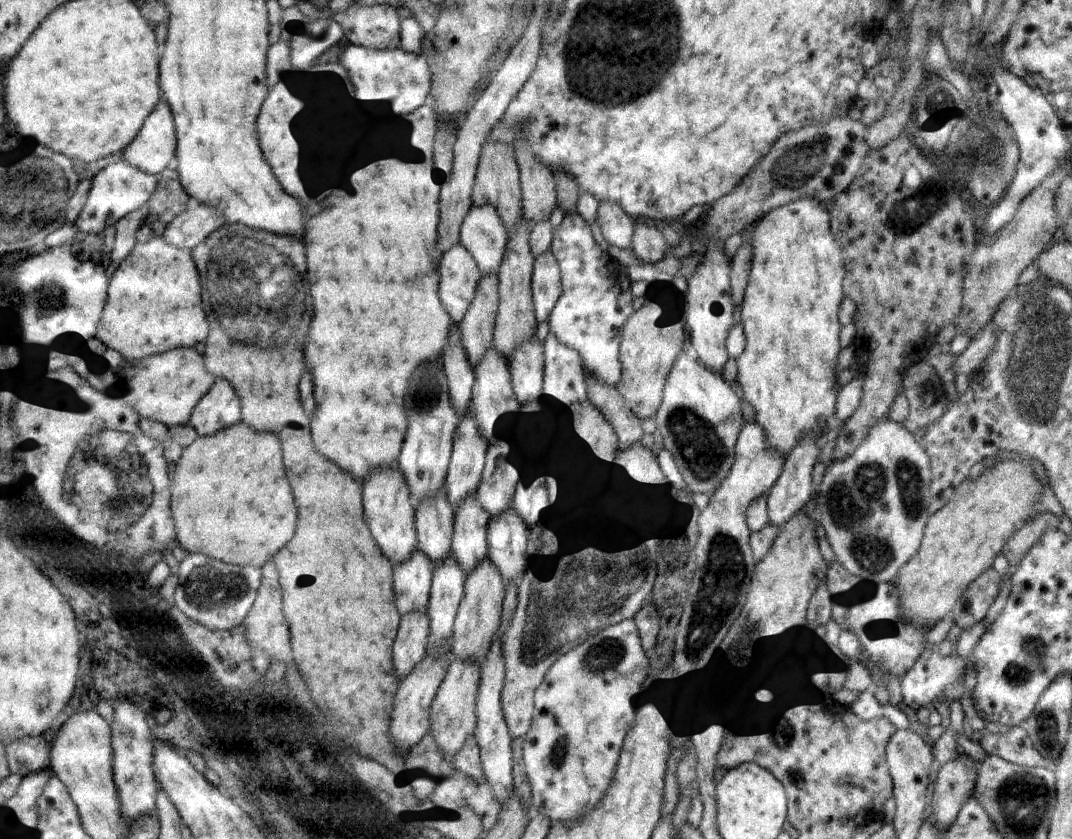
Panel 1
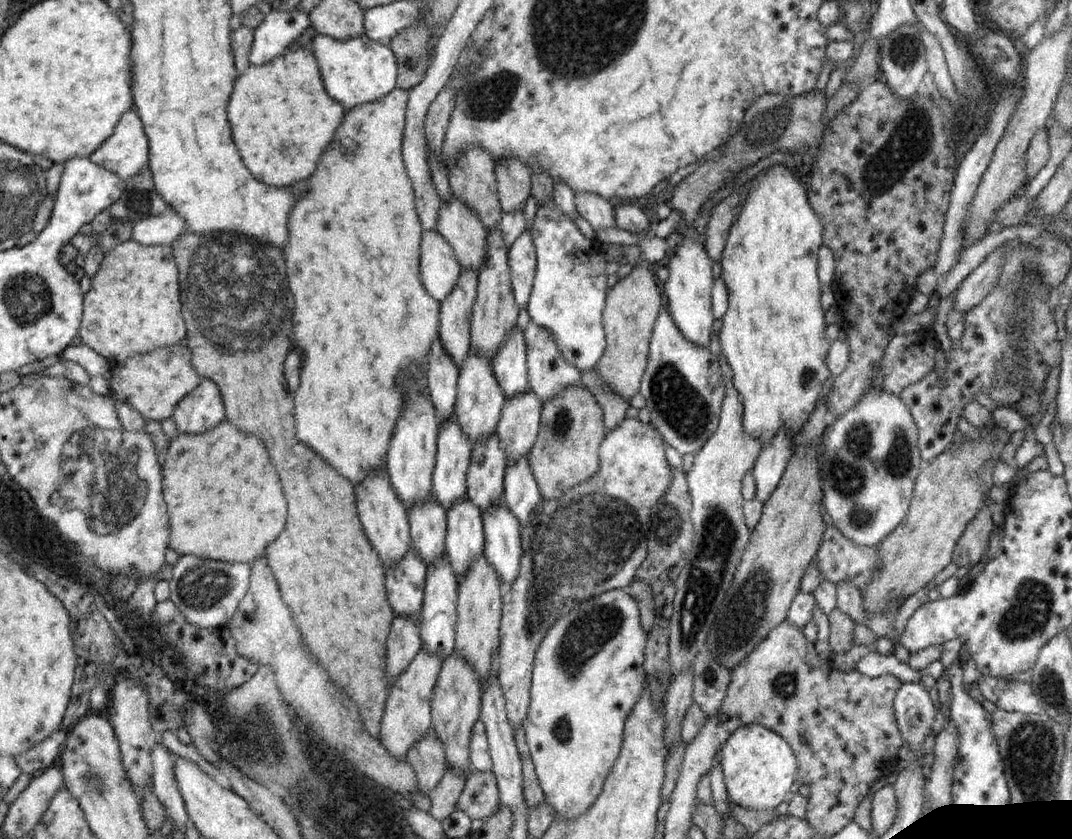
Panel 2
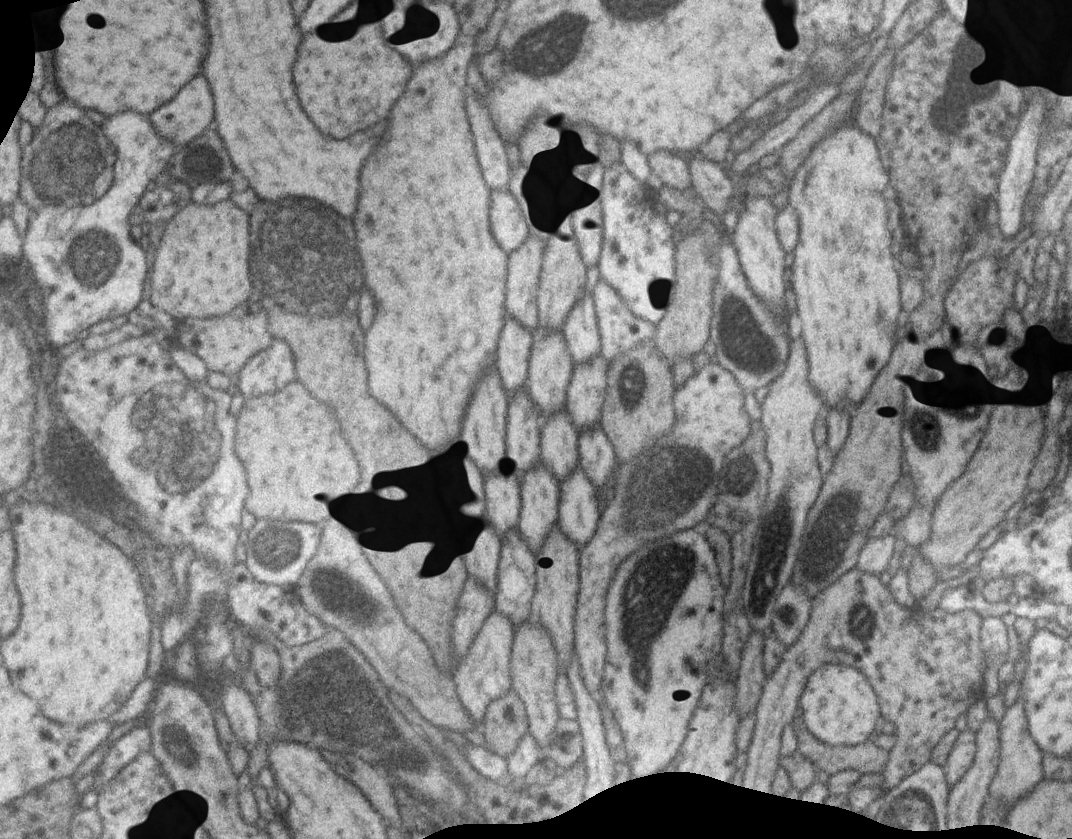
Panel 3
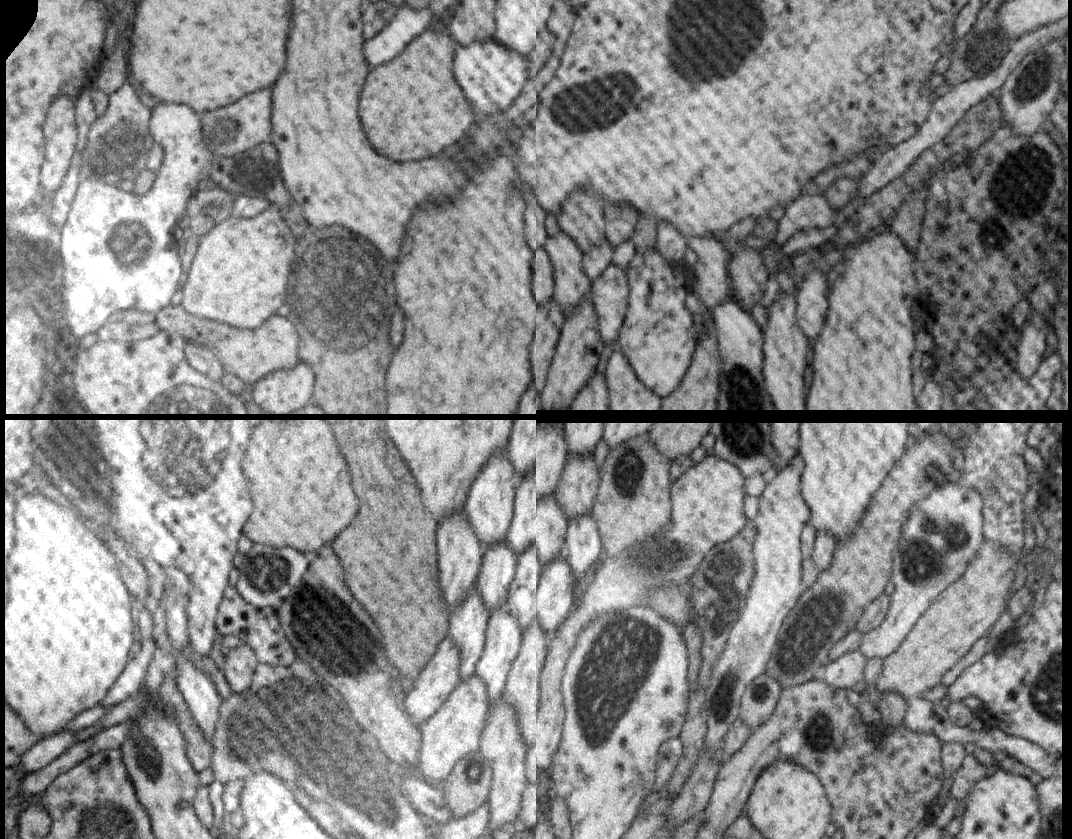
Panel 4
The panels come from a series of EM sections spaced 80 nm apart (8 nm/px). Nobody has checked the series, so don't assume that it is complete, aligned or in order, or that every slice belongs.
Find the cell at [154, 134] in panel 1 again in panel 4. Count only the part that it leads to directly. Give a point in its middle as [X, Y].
[231, 130]

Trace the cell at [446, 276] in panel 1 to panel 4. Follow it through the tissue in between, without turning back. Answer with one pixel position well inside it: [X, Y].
[538, 275]

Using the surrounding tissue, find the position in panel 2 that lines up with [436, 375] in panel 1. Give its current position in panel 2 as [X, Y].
[417, 356]

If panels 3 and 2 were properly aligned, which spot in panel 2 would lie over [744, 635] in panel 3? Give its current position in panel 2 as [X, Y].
[668, 692]

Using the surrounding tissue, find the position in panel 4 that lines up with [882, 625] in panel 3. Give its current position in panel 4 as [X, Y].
[839, 735]

